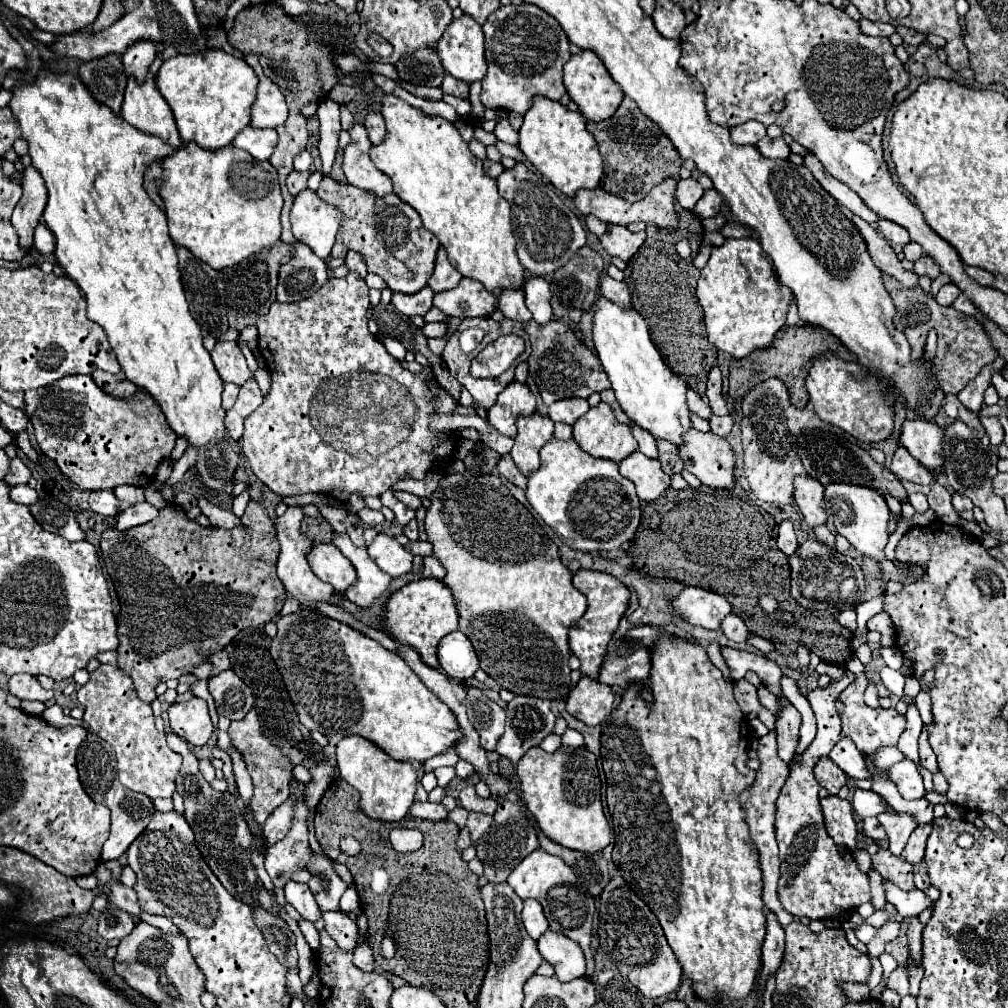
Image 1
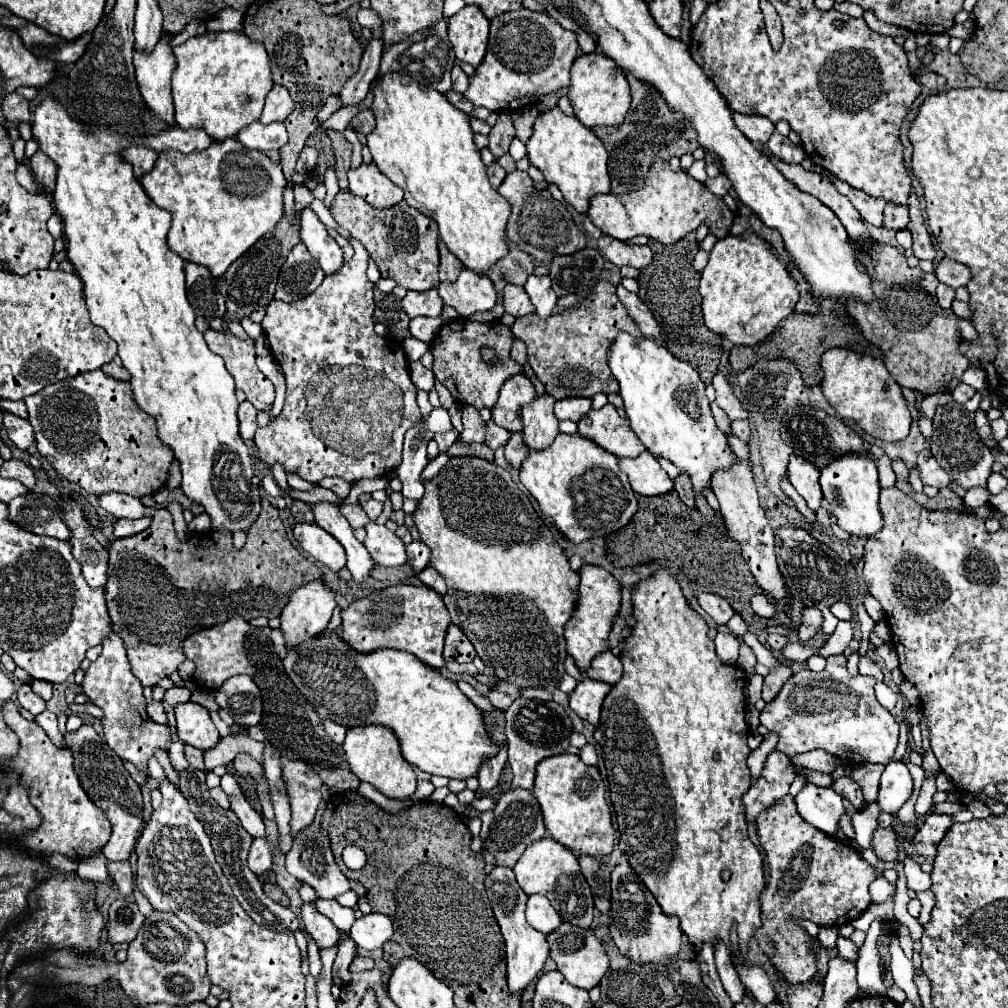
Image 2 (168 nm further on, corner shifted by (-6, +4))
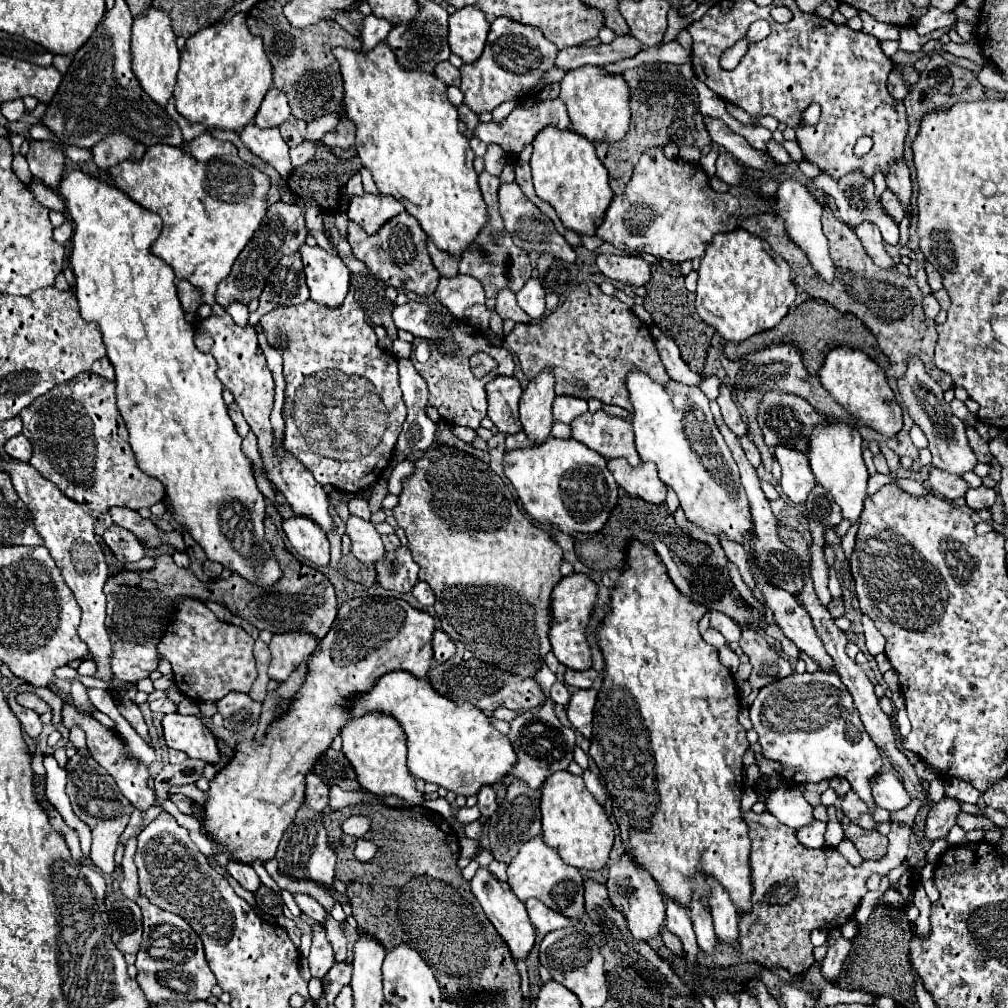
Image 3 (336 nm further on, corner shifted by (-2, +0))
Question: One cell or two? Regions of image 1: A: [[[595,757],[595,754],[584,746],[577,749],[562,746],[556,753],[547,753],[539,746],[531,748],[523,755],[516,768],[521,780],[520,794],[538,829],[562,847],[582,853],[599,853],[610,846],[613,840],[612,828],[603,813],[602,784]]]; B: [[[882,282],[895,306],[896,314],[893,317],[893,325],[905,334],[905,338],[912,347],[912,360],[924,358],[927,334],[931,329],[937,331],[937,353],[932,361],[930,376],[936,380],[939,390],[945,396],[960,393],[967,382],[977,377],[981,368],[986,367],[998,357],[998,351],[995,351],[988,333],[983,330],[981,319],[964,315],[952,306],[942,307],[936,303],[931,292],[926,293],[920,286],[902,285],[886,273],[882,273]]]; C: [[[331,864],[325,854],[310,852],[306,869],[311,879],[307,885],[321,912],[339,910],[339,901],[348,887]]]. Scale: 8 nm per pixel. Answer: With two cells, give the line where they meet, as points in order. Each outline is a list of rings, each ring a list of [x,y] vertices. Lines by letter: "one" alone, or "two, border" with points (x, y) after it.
A: one
B: one
C: one

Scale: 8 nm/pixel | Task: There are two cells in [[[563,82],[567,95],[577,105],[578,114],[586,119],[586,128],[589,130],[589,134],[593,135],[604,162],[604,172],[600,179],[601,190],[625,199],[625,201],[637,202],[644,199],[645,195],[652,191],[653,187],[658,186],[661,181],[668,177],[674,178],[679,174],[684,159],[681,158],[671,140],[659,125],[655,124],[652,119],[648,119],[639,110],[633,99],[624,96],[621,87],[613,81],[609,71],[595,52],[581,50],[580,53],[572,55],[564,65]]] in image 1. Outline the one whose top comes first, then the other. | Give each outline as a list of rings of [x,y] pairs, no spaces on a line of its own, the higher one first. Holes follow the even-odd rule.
[[[581,50],[565,63],[563,82],[567,95],[577,105],[578,114],[586,121],[600,122],[609,119],[624,99],[621,87],[613,81],[601,59],[590,50]]]
[[[624,96],[612,117],[600,122],[586,121],[586,128],[593,135],[604,162],[600,189],[625,201],[644,199],[661,181],[679,174],[683,165],[684,159],[661,127],[648,119],[629,97]]]

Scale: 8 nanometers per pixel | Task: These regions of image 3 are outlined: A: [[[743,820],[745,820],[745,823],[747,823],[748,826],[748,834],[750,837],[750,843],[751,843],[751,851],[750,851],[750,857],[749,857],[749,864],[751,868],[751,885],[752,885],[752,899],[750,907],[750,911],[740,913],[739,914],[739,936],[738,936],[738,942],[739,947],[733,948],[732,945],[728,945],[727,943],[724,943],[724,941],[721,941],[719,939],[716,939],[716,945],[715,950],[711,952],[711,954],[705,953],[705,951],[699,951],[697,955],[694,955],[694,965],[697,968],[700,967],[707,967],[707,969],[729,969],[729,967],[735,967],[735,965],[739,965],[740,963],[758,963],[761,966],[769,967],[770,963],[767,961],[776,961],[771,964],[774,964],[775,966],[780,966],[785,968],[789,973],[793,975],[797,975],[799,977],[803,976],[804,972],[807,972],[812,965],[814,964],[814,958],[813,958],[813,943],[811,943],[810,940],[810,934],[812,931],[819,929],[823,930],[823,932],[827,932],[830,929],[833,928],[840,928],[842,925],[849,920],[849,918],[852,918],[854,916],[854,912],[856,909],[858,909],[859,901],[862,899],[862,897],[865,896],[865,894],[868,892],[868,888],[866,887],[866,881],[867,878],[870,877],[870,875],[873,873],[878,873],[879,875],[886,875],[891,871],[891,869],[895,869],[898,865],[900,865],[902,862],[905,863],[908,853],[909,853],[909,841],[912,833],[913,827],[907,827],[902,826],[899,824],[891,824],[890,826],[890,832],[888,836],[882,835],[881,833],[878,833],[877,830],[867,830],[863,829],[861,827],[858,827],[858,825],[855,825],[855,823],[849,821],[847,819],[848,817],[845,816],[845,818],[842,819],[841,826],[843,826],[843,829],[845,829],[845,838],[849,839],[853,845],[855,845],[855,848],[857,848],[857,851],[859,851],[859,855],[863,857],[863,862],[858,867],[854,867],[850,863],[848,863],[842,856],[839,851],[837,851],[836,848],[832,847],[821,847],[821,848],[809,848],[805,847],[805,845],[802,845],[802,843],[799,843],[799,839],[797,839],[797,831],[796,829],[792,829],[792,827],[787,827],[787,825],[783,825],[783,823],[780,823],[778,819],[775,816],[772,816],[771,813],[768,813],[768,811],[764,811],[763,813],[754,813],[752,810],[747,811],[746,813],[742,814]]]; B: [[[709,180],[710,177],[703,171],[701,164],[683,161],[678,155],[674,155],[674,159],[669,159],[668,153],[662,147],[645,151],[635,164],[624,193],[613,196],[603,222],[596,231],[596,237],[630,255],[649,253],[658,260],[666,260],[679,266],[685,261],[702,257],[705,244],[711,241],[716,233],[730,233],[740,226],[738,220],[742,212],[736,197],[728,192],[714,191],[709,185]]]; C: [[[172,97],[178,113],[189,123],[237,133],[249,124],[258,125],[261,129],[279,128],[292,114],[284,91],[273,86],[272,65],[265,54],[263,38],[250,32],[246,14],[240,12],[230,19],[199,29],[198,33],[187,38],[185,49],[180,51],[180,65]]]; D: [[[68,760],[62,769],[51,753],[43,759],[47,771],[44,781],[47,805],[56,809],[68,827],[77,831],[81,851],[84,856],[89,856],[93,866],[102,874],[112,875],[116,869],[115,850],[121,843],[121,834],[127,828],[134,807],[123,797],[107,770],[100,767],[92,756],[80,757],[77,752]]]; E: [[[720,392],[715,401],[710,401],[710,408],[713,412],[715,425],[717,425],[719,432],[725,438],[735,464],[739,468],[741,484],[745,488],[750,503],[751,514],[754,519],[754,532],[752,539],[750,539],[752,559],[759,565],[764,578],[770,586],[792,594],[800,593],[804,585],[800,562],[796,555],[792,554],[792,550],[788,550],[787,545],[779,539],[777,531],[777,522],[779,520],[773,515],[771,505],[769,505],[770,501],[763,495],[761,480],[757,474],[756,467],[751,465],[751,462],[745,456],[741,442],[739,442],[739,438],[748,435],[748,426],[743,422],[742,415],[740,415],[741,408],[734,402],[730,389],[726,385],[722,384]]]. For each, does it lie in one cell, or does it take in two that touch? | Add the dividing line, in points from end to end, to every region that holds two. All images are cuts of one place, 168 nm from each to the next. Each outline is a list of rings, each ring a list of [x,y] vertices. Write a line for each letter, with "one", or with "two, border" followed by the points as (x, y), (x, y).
A: two, border (888, 836), (885, 853), (879, 859), (864, 860)
B: one
C: two, border (272, 85), (264, 94), (256, 110), (254, 123)
D: two, border (64, 768), (65, 792), (72, 812), (90, 830), (88, 855)
E: two, border (716, 399), (723, 421), (738, 438)

